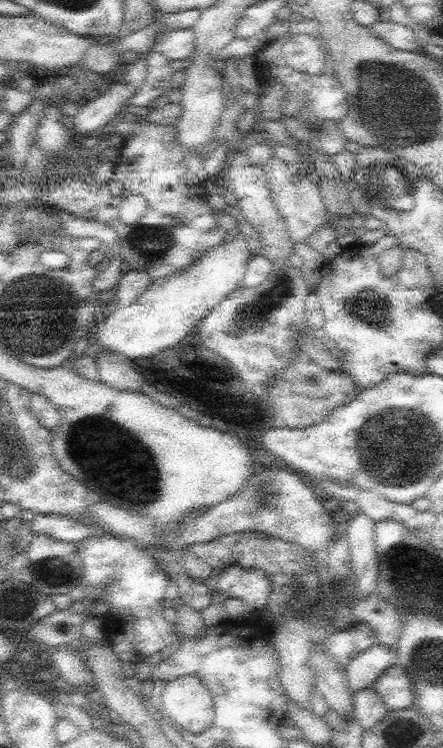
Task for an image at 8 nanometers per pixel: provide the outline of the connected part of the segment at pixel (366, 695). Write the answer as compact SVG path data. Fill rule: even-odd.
M367 688L357 692L357 696L353 698L353 720L361 726L363 732L371 730L377 722L381 722L387 714L387 708L383 706L383 702L379 700L375 688Z

